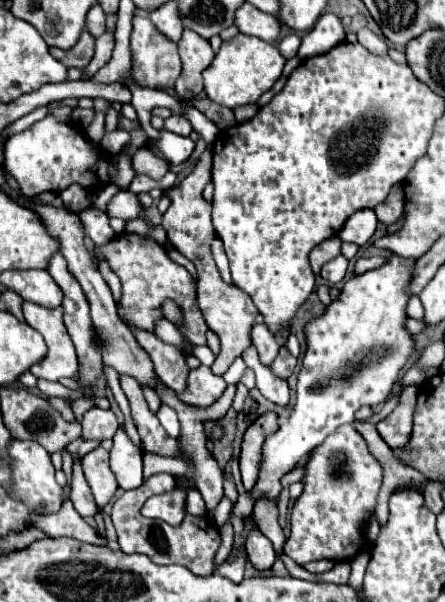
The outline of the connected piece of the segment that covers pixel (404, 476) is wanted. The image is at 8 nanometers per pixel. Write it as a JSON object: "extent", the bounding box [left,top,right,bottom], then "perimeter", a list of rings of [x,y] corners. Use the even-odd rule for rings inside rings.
{"extent":[353,422,425,524],"perimeter":[[[353,422],[353,426],[357,428],[359,434],[363,434],[369,452],[377,458],[377,462],[383,468],[383,486],[377,498],[377,506],[375,506],[375,516],[379,520],[379,524],[385,524],[385,520],[389,518],[389,510],[387,510],[387,500],[395,490],[401,488],[409,488],[411,484],[423,484],[425,476],[407,466],[403,460],[399,460],[393,450],[383,442],[383,438],[379,436],[375,424],[367,424],[367,422]]]}

